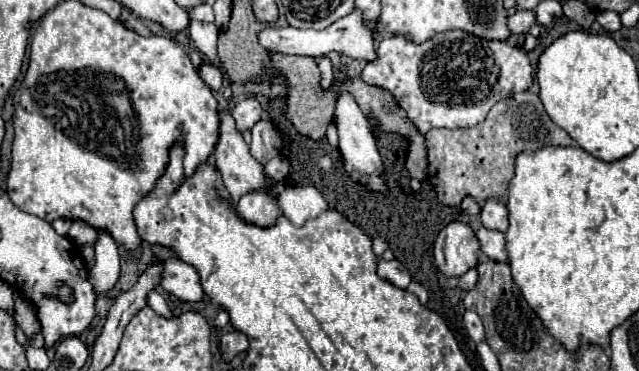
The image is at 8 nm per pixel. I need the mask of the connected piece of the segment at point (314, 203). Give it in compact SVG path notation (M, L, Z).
M285 181L273 183L279 193L279 207L293 225L303 225L327 209L323 195L315 187L291 187Z

